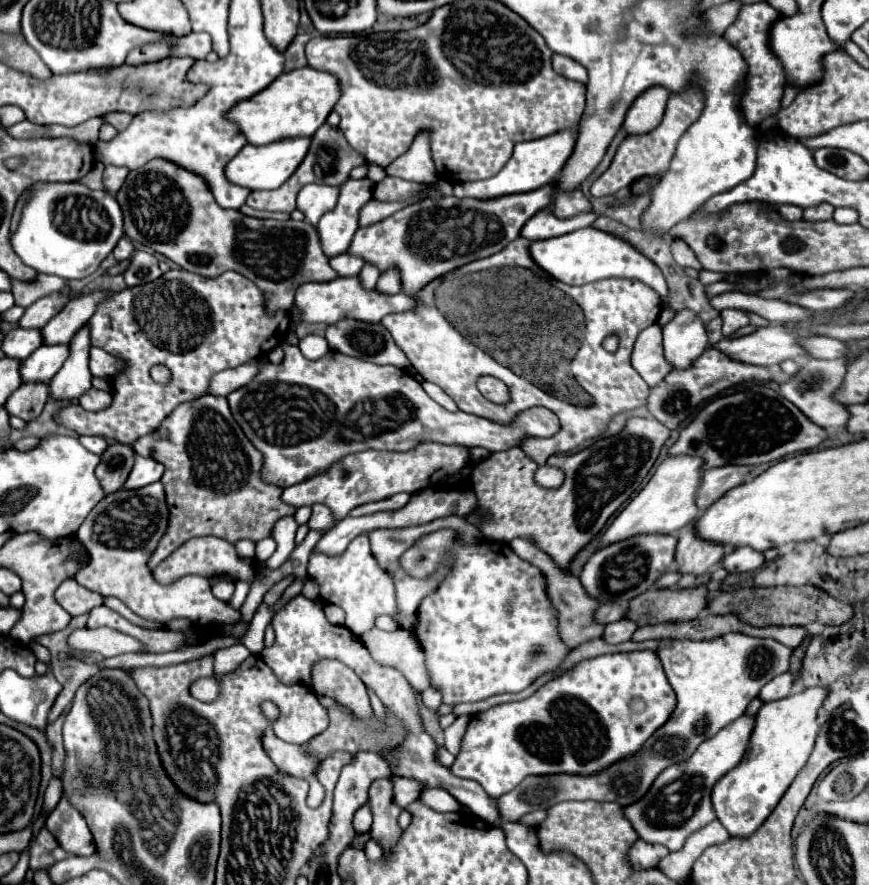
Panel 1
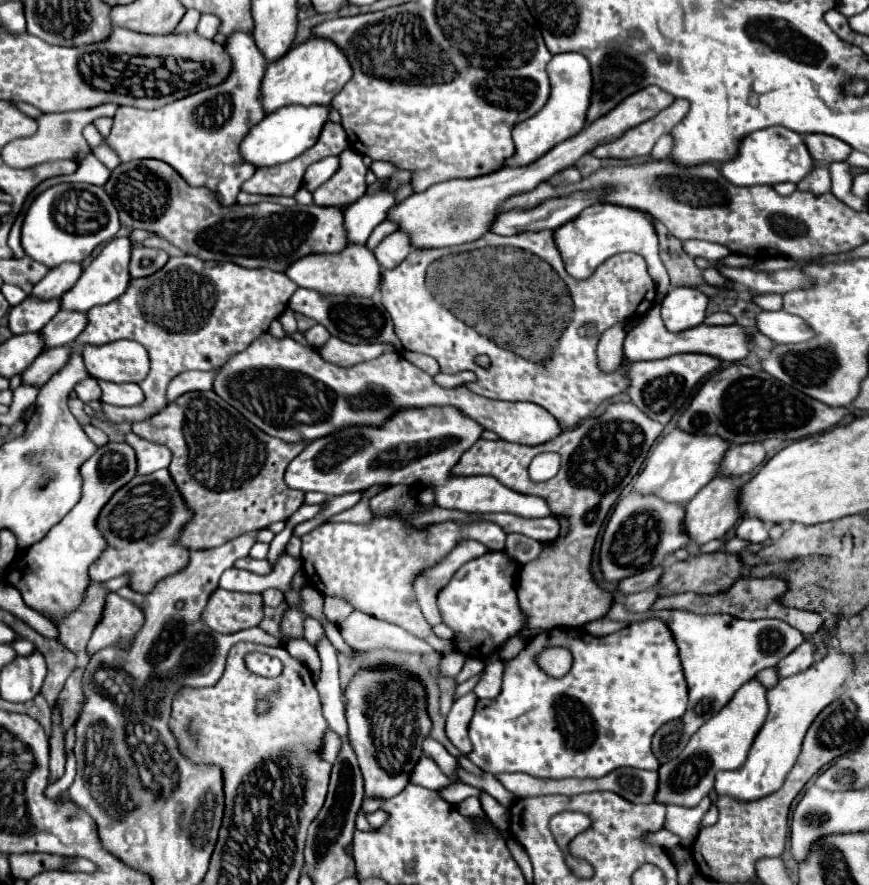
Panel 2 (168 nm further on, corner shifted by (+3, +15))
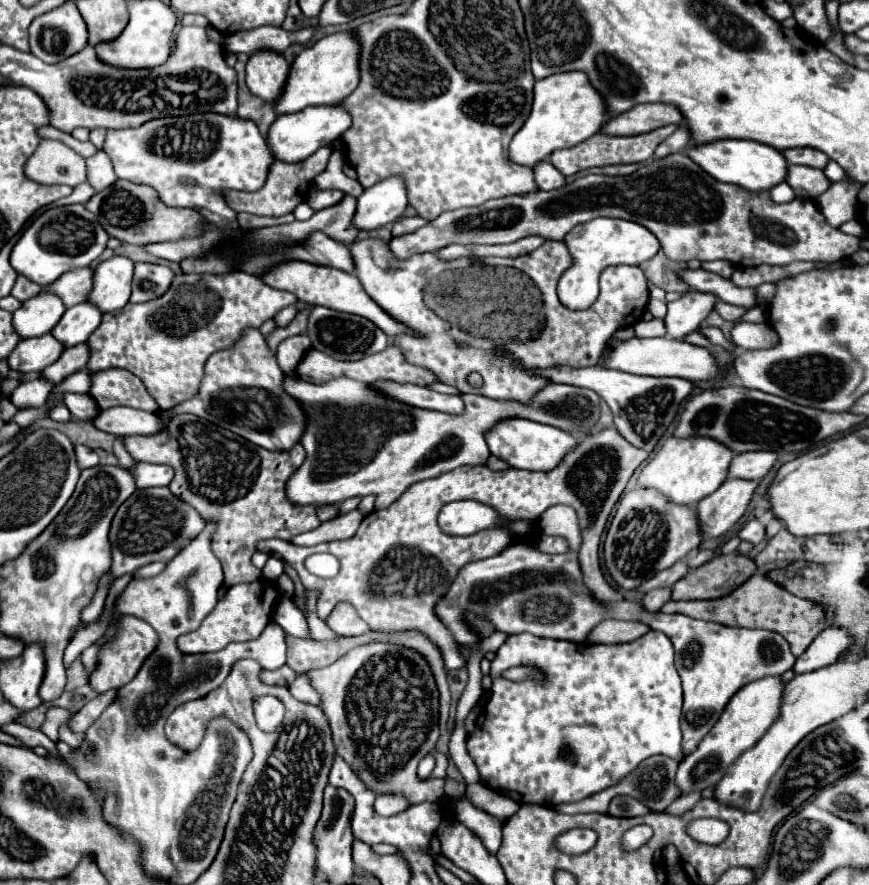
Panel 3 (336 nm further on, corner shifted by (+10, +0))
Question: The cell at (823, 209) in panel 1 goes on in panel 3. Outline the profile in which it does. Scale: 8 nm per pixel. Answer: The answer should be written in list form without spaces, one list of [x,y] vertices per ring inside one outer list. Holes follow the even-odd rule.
[[[789,165],[787,183],[801,199],[817,199],[825,189],[829,189],[831,181],[825,177],[821,169],[805,167],[805,165]]]

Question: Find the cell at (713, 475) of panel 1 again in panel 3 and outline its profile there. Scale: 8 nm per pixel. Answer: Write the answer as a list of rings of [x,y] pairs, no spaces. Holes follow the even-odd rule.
[[[751,451],[733,457],[727,479],[761,479],[777,461],[773,451]]]

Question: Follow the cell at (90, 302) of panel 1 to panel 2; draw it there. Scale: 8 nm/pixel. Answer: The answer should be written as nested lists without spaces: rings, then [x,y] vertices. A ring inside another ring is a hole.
[[[128,238],[110,240],[104,246],[104,250],[98,254],[98,258],[94,258],[92,264],[82,272],[82,276],[74,284],[74,288],[62,296],[62,308],[76,310],[76,312],[88,312],[90,308],[94,308],[98,304],[108,304],[108,302],[116,300],[116,296],[122,296],[130,282],[130,272],[128,272],[130,250],[132,250],[132,244]]]

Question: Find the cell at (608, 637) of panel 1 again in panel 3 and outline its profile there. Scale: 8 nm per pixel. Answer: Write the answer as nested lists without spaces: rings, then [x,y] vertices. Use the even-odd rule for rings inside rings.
[[[653,589],[647,595],[643,595],[641,599],[641,607],[645,607],[645,611],[659,611],[671,597],[671,589]]]

